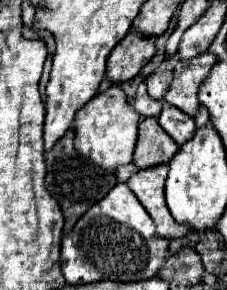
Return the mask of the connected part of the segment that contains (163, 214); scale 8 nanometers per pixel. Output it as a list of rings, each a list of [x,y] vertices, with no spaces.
[[[167,163],[139,169],[133,177],[129,177],[127,185],[155,221],[157,235],[167,239],[179,239],[187,235],[189,227],[175,223],[173,215],[169,213],[169,207],[165,203],[165,179],[167,179]]]

